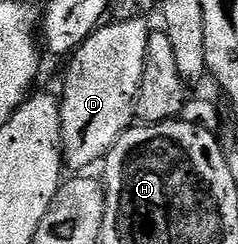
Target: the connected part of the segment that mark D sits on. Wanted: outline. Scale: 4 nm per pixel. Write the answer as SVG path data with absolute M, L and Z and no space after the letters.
M134 18L128 22L108 21L90 31L78 50L70 55L71 67L68 68L67 79L63 82L59 111L63 125L63 160L70 169L71 166L75 169L72 171L86 171L83 170L86 166L106 159L116 140L132 125L135 118L135 101L141 88L141 76L147 63L149 36L153 33L152 27L147 27L147 24L142 18Z

